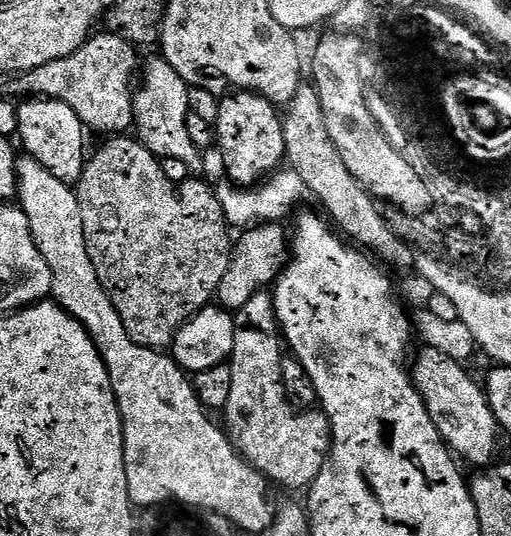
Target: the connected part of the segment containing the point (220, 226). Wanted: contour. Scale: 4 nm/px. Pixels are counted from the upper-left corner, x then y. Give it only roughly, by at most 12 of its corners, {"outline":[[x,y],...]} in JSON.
{"outline":[[133,135],[75,192],[127,335],[165,351],[234,238],[214,186]]}

